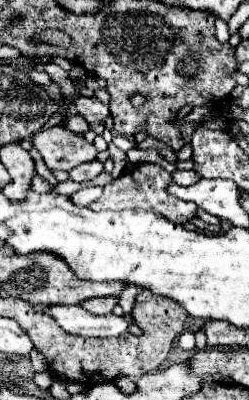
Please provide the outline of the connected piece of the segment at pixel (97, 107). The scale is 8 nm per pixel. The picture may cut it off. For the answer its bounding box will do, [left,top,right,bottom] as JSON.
[75,95,109,133]

